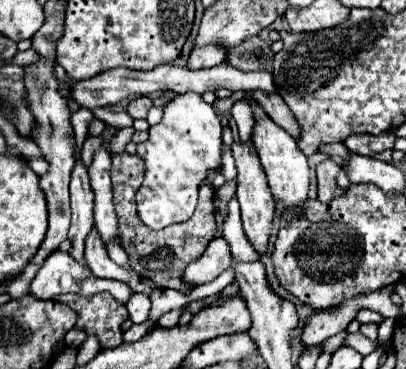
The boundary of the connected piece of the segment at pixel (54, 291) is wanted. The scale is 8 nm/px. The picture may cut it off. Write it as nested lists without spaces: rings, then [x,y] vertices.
[[[54,251],[52,255],[48,255],[48,259],[44,261],[44,265],[38,269],[36,277],[32,279],[32,295],[38,299],[52,299],[54,295],[62,295],[62,293],[78,293],[78,295],[94,295],[100,291],[108,291],[118,303],[126,305],[132,297],[132,289],[124,283],[124,281],[116,281],[116,279],[96,279],[84,265],[80,265],[76,259],[72,259],[70,253],[66,251]]]

